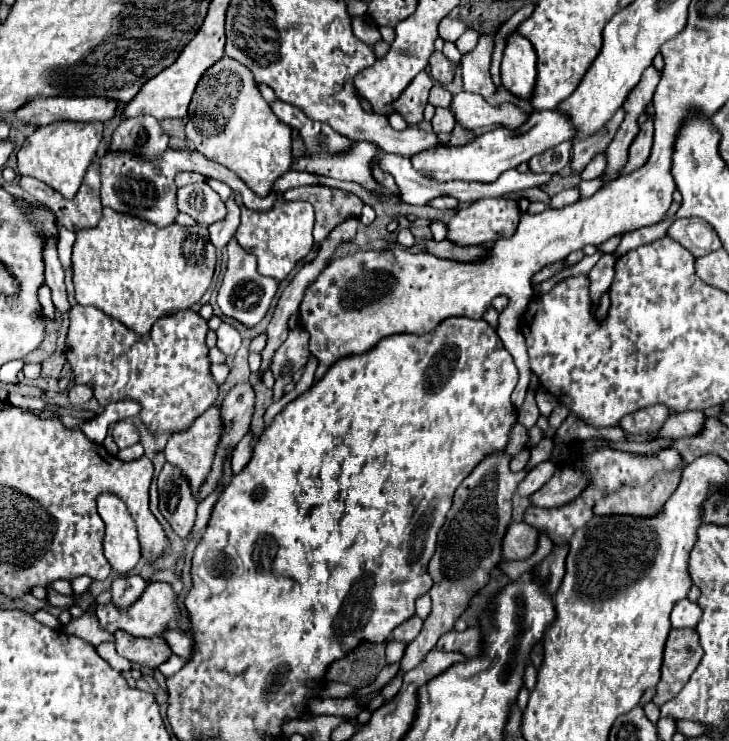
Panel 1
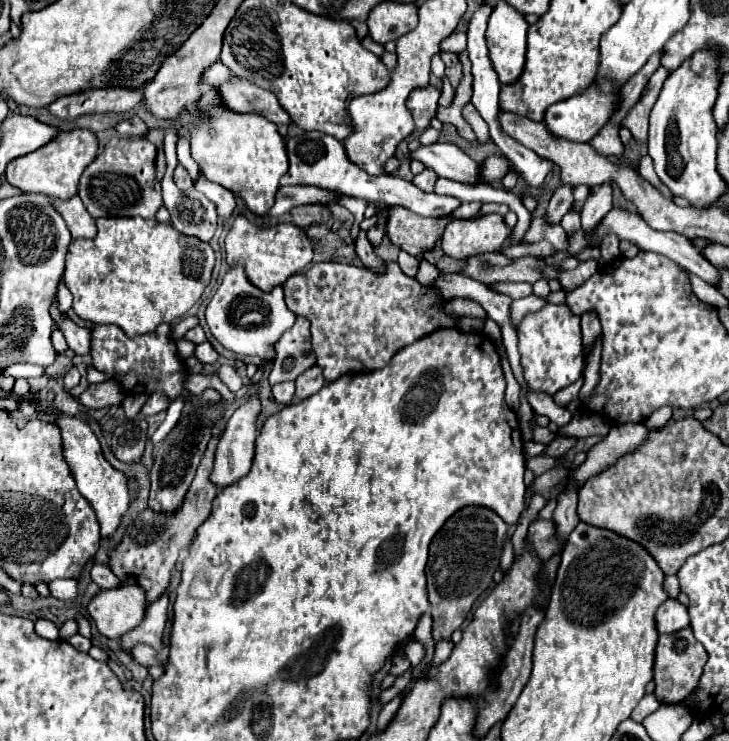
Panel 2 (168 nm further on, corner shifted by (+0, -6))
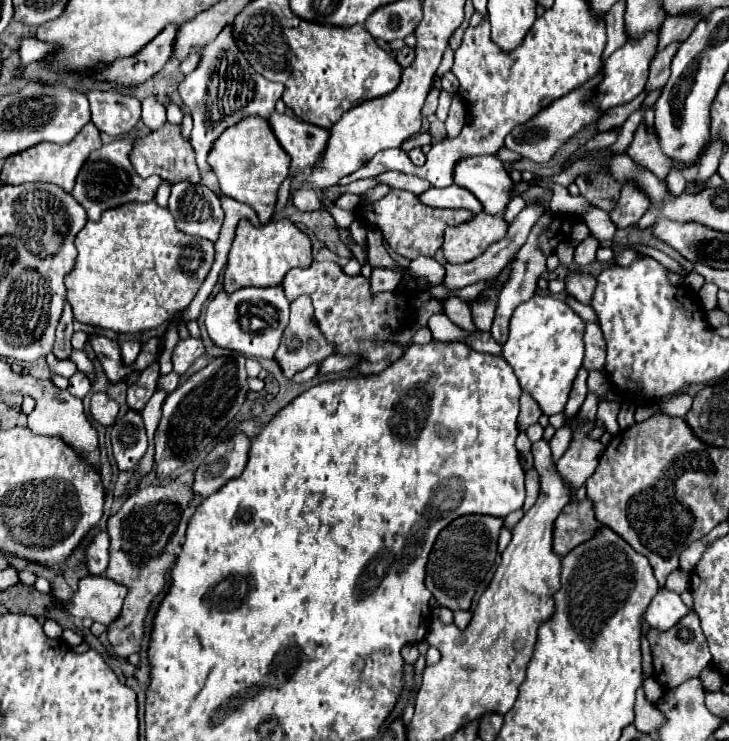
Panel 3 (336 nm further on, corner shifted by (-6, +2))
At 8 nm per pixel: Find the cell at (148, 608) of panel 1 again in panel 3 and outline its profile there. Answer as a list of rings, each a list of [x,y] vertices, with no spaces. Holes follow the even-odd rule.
[[[87,575],[79,581],[79,587],[77,591],[73,593],[73,597],[69,599],[69,603],[65,603],[65,611],[73,617],[79,617],[79,619],[85,619],[89,617],[91,621],[97,621],[97,623],[103,623],[103,625],[109,625],[115,621],[115,617],[119,615],[121,611],[121,605],[123,605],[123,599],[127,595],[127,589],[107,577],[95,577],[95,575]]]

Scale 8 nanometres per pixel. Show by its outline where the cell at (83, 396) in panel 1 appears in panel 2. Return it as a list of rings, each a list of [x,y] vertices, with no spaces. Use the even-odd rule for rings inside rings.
[[[109,379],[105,383],[97,383],[97,385],[89,385],[79,401],[81,405],[85,405],[87,409],[103,409],[103,407],[111,407],[111,405],[119,405],[125,399],[125,393],[121,391],[119,383]]]

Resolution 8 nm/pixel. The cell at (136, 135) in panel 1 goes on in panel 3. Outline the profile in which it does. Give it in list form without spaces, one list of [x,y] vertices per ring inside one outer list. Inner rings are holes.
[[[89,91],[87,99],[91,103],[93,123],[99,131],[107,135],[129,133],[141,117],[141,101],[117,91]]]

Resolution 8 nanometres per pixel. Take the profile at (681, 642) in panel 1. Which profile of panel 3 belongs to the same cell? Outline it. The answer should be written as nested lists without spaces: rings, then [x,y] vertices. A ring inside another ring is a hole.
[[[689,611],[675,627],[671,627],[669,631],[657,631],[657,629],[649,629],[647,633],[647,641],[651,645],[651,655],[653,655],[653,669],[655,669],[655,679],[665,687],[665,689],[673,689],[679,683],[697,677],[701,673],[701,669],[711,661],[711,653],[707,647],[707,639],[701,631],[699,625],[699,617],[695,615],[695,611]]]

